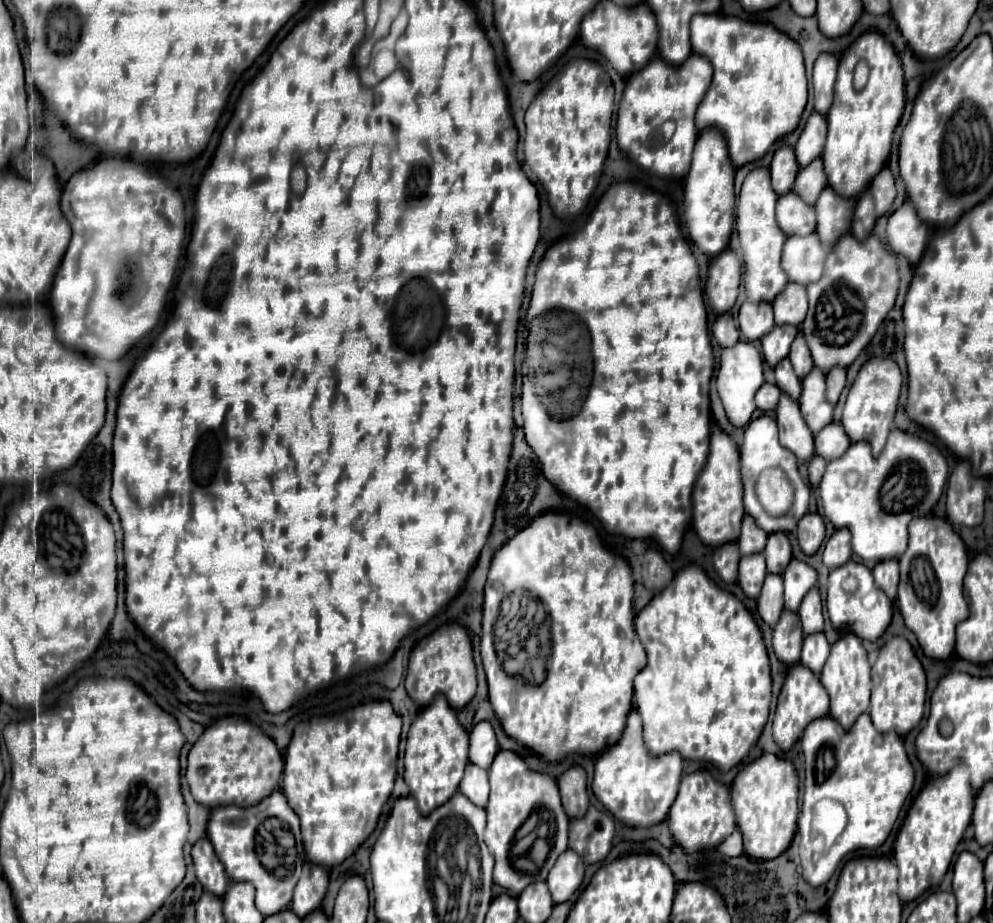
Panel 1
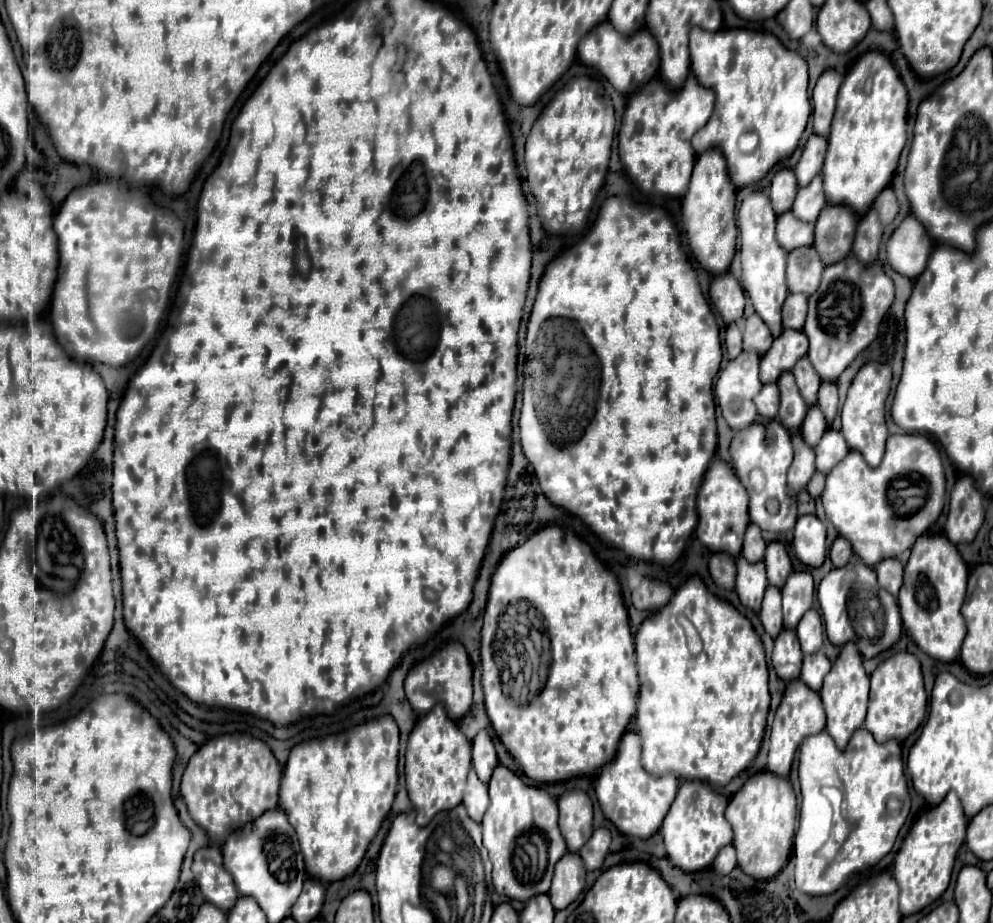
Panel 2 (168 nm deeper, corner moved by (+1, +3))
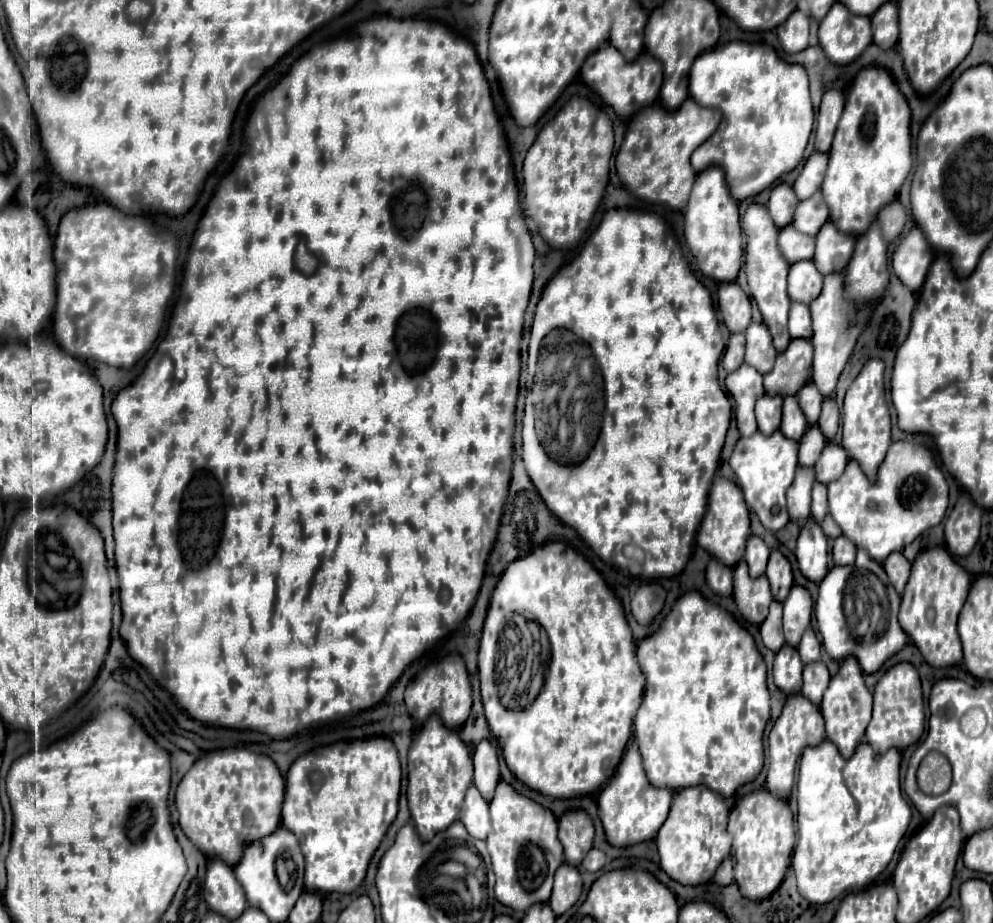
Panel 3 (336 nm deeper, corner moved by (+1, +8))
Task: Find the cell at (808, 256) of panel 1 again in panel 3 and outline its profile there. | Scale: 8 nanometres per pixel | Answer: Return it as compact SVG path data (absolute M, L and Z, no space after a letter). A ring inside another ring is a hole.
M804 260L790 266L788 274L788 296L792 302L810 304L822 290L822 274L816 270L814 262Z

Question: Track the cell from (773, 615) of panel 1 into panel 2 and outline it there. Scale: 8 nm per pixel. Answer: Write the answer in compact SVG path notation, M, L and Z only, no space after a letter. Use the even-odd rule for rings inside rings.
M768 587L766 595L764 595L764 603L762 603L762 609L760 609L760 621L766 629L766 633L770 637L776 637L784 623L782 623L782 595L780 595L780 589L778 587Z

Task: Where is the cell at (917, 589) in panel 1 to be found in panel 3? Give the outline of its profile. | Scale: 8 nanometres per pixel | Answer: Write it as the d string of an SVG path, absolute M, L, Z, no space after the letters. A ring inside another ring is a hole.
M930 548L918 554L912 564L912 574L902 594L900 606L900 626L918 646L920 654L932 668L954 666L962 660L960 636L956 630L958 614L966 602L968 590L972 584L972 576L952 560L946 548Z

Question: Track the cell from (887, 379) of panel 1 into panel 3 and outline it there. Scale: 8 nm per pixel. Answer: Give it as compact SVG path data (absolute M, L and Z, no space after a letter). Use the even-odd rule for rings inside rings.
M872 358L864 364L858 378L850 384L844 398L842 418L842 446L848 450L848 458L860 462L860 468L870 482L876 482L876 470L884 460L890 446L890 412L884 396L884 362Z

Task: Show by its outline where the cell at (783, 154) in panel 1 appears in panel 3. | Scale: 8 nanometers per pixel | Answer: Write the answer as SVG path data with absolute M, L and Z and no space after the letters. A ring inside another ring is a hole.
M778 184L776 188L772 188L768 210L770 210L770 216L776 222L776 228L778 230L782 230L784 226L790 226L792 224L796 206L798 206L798 198L796 198L792 186Z

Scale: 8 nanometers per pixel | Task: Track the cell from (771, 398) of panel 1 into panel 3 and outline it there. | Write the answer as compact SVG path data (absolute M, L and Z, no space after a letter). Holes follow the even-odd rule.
M764 394L756 402L756 418L758 418L758 428L762 434L772 434L780 428L782 422L782 396L768 396Z

